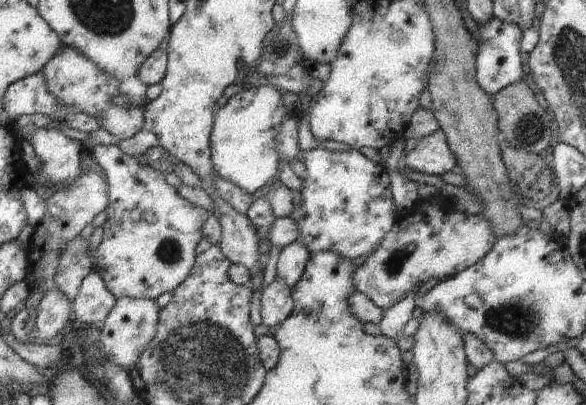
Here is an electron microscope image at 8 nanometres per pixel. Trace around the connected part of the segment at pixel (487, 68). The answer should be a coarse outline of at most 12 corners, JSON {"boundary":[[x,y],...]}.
{"boundary":[[520,27],[477,29],[475,80],[490,96],[520,80]]}

